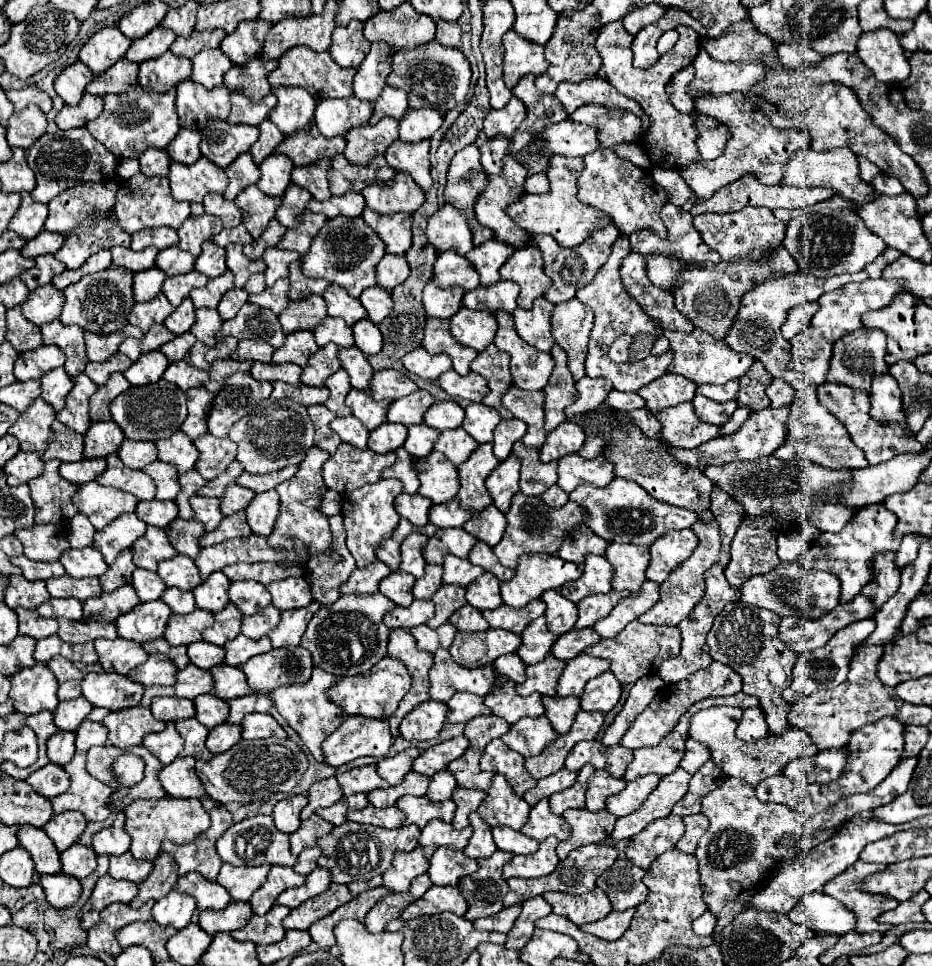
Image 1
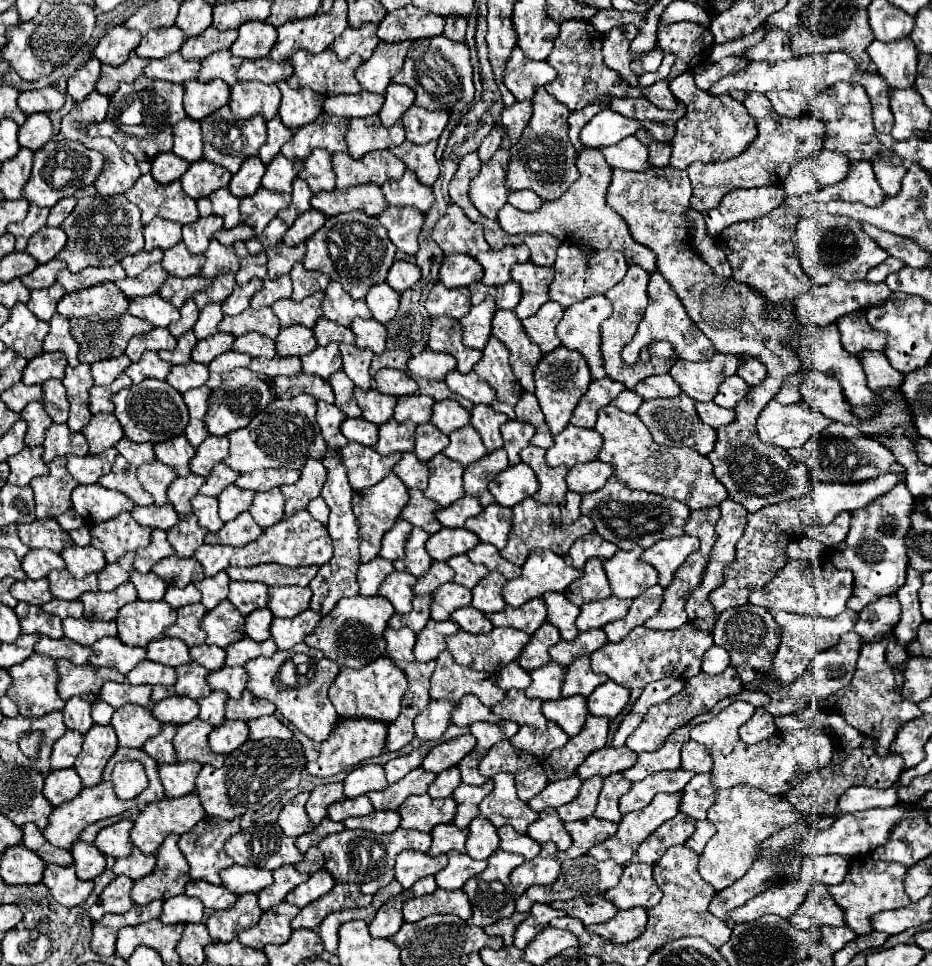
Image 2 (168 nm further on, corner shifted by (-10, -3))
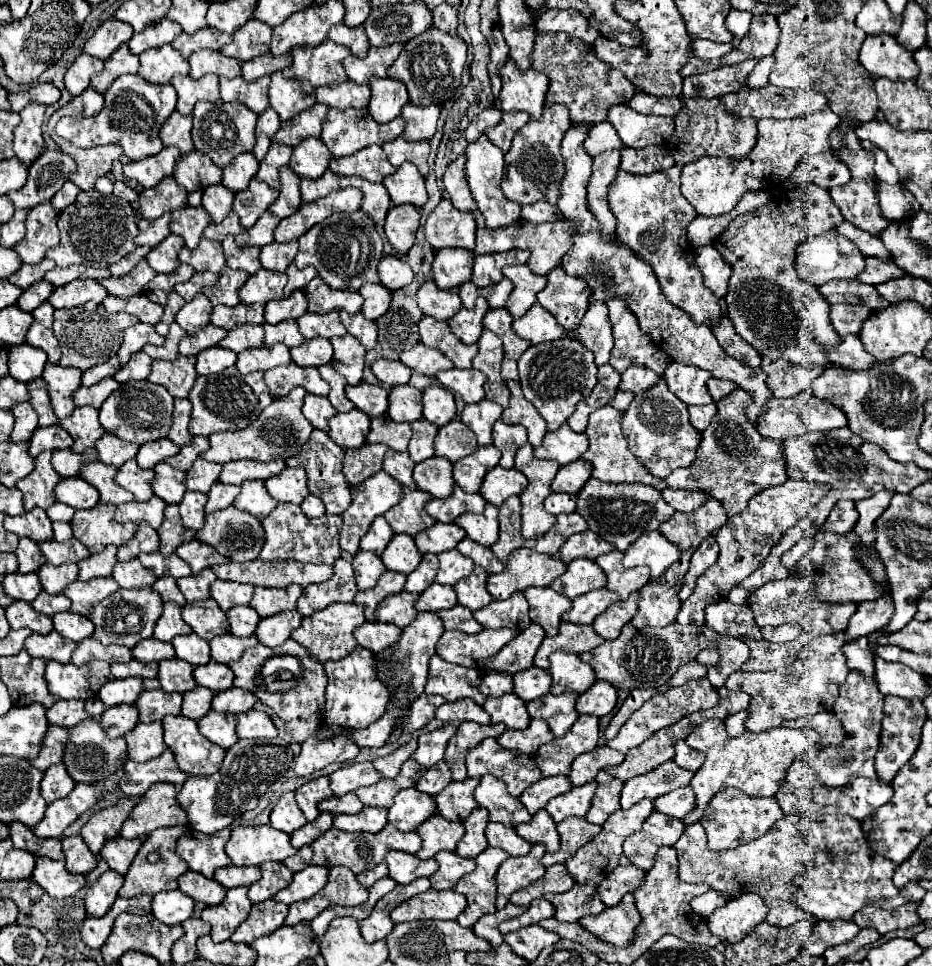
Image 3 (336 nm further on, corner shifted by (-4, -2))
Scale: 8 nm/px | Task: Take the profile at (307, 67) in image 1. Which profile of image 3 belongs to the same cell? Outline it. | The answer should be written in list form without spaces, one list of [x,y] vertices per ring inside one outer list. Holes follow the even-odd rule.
[[[325,40],[315,48],[293,48],[293,64],[283,70],[283,76],[307,80],[315,88],[347,82],[349,78],[341,66],[341,60],[345,60],[349,54],[349,48],[339,46],[333,40]]]

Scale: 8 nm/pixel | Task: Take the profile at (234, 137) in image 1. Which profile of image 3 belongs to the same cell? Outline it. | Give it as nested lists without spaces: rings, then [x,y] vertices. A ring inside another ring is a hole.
[[[197,102],[193,110],[193,144],[195,150],[207,154],[213,164],[219,168],[227,166],[237,154],[251,152],[255,146],[255,126],[257,126],[257,114],[253,114],[249,108],[239,104],[225,104],[225,102]]]

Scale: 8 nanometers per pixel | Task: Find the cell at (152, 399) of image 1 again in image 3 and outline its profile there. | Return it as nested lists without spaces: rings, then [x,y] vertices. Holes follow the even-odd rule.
[[[149,380],[121,384],[121,388],[115,390],[99,408],[99,422],[107,432],[139,446],[151,440],[167,438],[173,424],[173,396],[163,386]]]

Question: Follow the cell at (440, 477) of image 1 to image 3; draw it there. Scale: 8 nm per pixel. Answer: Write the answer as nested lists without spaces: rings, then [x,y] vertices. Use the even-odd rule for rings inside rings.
[[[433,456],[421,464],[415,464],[413,480],[419,490],[429,492],[433,498],[447,498],[453,494],[453,464],[447,458]]]

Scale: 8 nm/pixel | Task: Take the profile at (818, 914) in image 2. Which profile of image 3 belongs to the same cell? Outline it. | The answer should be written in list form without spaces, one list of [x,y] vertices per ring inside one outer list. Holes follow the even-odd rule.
[[[797,814],[783,816],[761,838],[735,850],[723,852],[707,850],[706,832],[699,822],[695,822],[693,826],[685,828],[675,844],[679,856],[679,878],[685,882],[705,882],[711,888],[729,894],[731,898],[747,892],[763,896],[765,904],[769,906],[769,914],[765,920],[773,926],[787,928],[799,920],[809,920],[809,914],[805,914],[805,910],[801,910],[801,906],[793,902],[793,894],[797,892],[797,886],[793,886],[793,878],[797,878],[797,874],[803,874],[813,860],[813,846],[803,840],[799,832],[799,820],[801,816]]]

